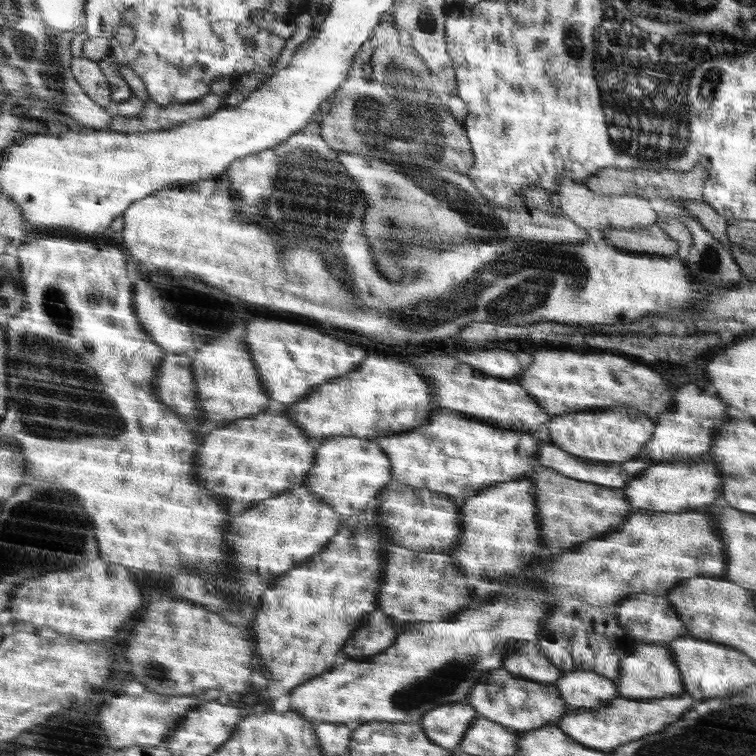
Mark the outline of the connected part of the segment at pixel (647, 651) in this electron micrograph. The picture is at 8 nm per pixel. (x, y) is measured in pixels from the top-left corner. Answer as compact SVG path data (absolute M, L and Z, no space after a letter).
M637 643L632 654L622 658L620 676L614 680L618 684L619 696L627 699L646 700L677 697L686 693L683 676L680 675L675 655L670 647L658 643Z

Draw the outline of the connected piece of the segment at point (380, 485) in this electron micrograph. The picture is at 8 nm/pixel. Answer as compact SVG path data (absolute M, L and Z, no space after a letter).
M337 436L325 440L318 446L315 465L304 477L302 485L327 502L332 510L344 517L357 516L372 506L379 492L391 482L391 462L375 439L357 436Z

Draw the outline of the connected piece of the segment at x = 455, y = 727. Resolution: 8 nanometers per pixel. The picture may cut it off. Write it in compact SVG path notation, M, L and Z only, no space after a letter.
M464 701L436 706L423 714L421 725L432 742L450 750L458 750L470 723L478 717L474 707Z

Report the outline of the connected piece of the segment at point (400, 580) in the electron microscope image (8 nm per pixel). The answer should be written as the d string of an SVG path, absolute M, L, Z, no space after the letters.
M386 546L386 572L379 586L379 610L404 622L438 622L455 618L470 607L473 586L456 567L452 557L444 552L420 552L402 546Z

